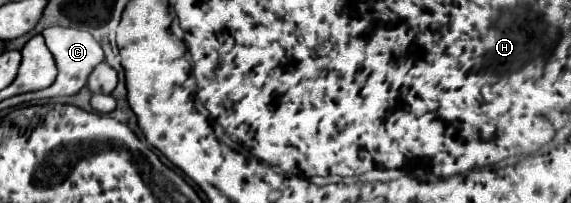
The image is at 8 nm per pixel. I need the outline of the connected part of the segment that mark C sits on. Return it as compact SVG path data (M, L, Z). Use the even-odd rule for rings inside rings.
M51 26L45 30L45 42L47 48L51 50L55 62L57 62L57 80L53 86L45 88L45 98L55 98L55 96L73 96L77 94L85 84L93 68L101 62L105 62L105 54L101 44L85 30L81 28L63 28L63 26Z

